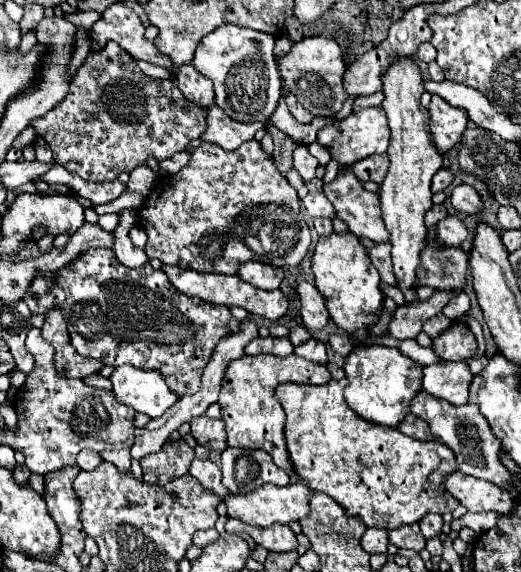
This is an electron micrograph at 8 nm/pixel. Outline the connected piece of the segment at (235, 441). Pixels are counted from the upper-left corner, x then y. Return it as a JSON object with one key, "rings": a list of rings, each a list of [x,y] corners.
{"rings":[[[257,354],[257,356],[241,356],[239,360],[233,360],[225,372],[221,394],[219,394],[219,406],[221,406],[221,418],[225,422],[227,444],[247,448],[247,450],[261,448],[273,456],[275,464],[281,470],[285,470],[287,474],[293,474],[295,468],[289,460],[289,450],[287,450],[285,432],[283,432],[285,416],[281,412],[279,400],[275,398],[275,388],[285,382],[323,386],[329,380],[331,380],[331,374],[323,364],[303,360],[297,354],[291,354],[287,358]]]}

